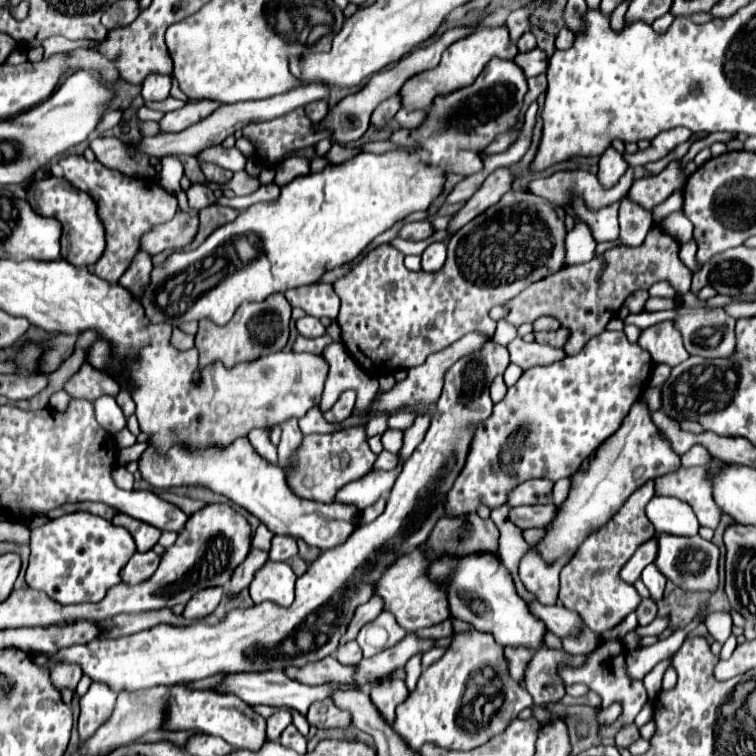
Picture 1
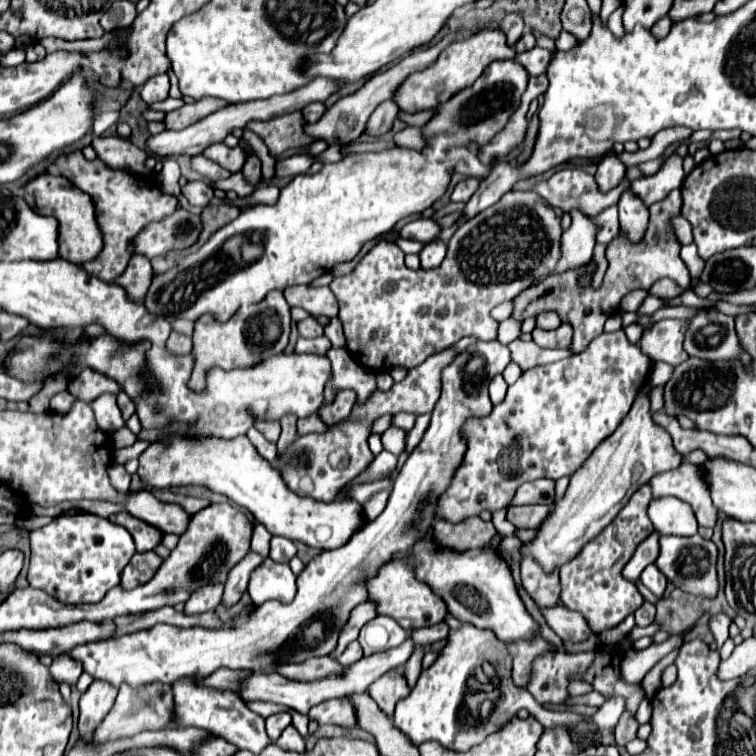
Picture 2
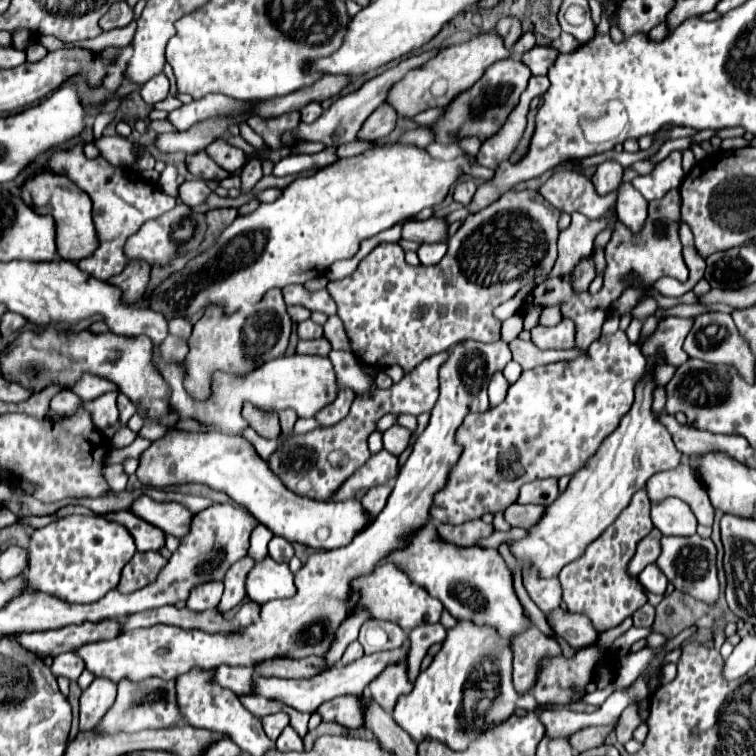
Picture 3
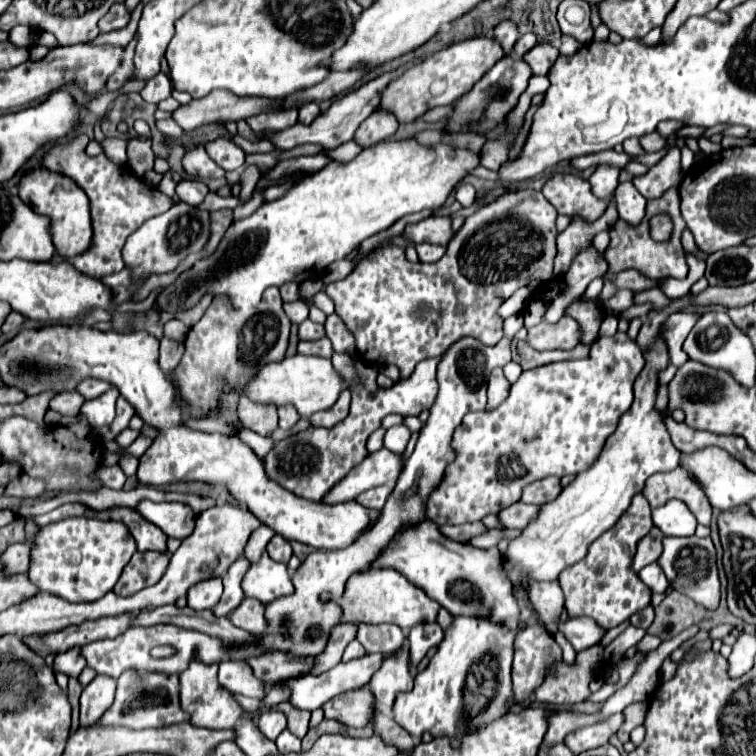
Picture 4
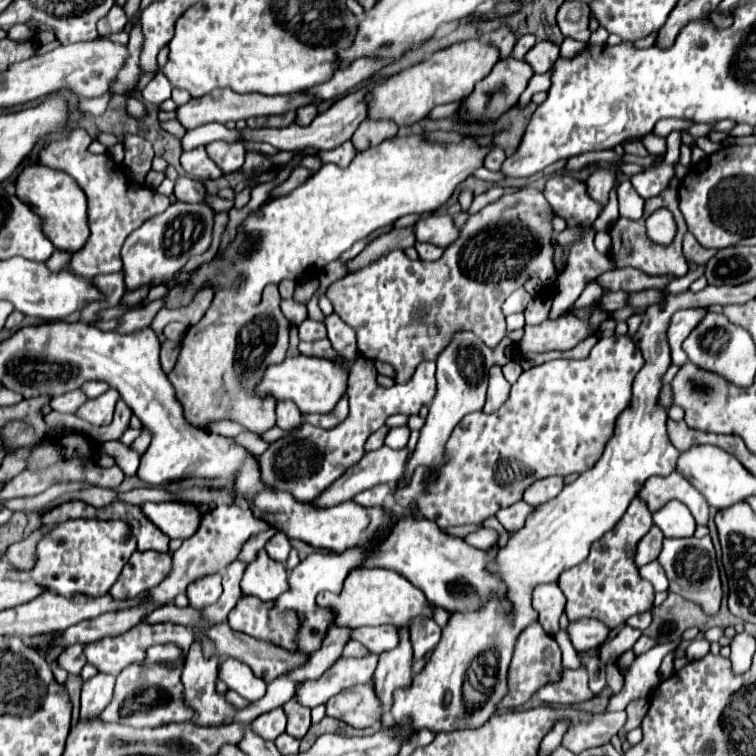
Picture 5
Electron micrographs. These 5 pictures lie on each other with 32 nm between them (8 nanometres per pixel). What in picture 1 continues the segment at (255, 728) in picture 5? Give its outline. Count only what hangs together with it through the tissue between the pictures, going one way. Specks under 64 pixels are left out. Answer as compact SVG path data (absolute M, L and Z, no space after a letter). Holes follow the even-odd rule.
M280 710L280 712L272 714L266 722L268 722L268 738L270 740L278 740L282 730L292 722L292 716L290 716L288 710Z

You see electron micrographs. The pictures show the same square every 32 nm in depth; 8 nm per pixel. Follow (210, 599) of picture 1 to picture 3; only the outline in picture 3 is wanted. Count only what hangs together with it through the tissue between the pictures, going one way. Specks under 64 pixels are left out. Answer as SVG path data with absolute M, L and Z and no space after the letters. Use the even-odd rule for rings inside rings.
M214 580L208 584L200 584L200 588L192 588L190 596L188 596L188 608L194 612L202 612L202 610L214 610L216 604L220 602L222 596L222 582Z

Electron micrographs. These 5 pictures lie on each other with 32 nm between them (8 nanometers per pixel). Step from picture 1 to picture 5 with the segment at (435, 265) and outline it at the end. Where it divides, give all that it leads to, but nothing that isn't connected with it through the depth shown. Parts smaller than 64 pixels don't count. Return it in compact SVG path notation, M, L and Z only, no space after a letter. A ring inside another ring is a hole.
M416 242L416 250L420 254L420 260L426 260L426 262L438 260L444 252L440 246L434 246L434 244L428 244L428 242Z

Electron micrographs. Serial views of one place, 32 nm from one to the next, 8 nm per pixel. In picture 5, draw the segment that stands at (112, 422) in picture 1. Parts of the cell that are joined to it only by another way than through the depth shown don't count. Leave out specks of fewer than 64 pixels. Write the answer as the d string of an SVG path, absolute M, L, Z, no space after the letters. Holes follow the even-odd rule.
M108 390L106 394L94 398L94 400L88 400L84 402L78 410L76 410L76 416L94 424L94 426L104 426L104 424L110 424L112 422L112 414L114 414L114 406L116 406L116 400L120 398L120 394L116 390Z

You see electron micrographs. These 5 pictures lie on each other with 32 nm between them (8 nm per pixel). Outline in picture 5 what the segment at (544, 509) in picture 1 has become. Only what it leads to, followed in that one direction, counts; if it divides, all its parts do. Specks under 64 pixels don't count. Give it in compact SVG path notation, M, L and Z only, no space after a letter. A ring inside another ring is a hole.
M516 502L516 504L512 504L512 506L508 506L508 508L502 508L498 514L496 514L496 518L498 518L498 522L508 530L508 532L516 532L518 528L522 528L524 526L524 520L528 518L528 512L532 512L534 508L530 506L530 504L526 504L526 502Z

